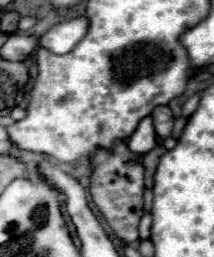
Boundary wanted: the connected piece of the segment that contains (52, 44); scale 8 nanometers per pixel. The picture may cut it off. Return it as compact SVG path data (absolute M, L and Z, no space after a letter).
M84 17L62 21L62 23L54 25L40 39L40 47L48 49L52 53L68 53L86 35L86 31L88 31L88 19L84 19Z

